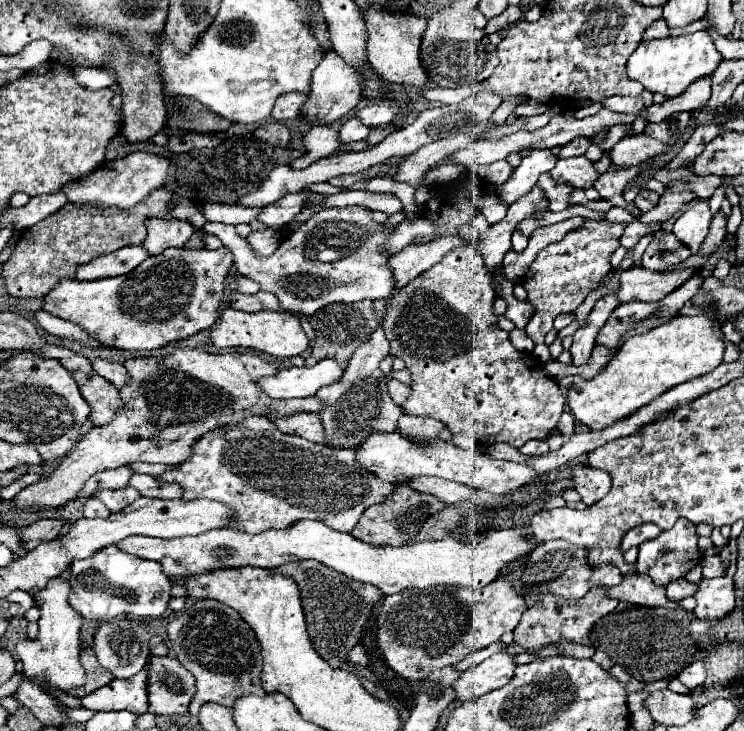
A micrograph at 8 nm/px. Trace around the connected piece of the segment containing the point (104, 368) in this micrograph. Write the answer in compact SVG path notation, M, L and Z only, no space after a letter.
M96 359L92 361L92 367L106 379L110 379L110 383L114 383L114 387L124 387L130 381L130 375L126 373L126 367L112 361L112 359Z

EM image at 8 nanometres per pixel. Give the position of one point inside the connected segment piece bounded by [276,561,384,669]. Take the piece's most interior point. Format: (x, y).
(337, 609)

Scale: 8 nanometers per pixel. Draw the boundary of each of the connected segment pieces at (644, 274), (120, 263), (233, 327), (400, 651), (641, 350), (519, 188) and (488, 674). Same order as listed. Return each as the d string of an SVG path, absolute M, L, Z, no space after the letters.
M632 267L620 275L618 299L622 303L630 299L640 299L644 303L660 301L668 293L678 289L684 281L688 281L692 275L700 273L700 269L702 267L690 267L690 269L674 269L666 273L656 273L644 267Z
M142 245L122 247L120 251L114 251L112 255L98 257L92 263L80 267L76 279L84 279L84 281L88 279L88 281L92 281L92 279L126 275L128 271L136 269L146 257L148 257L148 253L146 253L146 249Z
M226 307L220 315L220 321L212 329L212 343L222 349L248 347L248 349L256 349L256 351L262 351L274 357L294 357L294 355L302 355L302 351L308 347L308 337L302 331L296 315L288 311L284 313L276 313L276 311L242 313L238 309Z
M498 579L482 589L404 589L382 599L378 617L378 647L386 663L398 675L410 681L424 681L432 671L456 665L468 653L484 649L496 643L504 633L514 631L526 609L526 601L512 591L510 579Z
M676 315L668 323L654 327L648 335L630 337L608 361L608 367L592 379L574 377L568 391L568 407L578 423L588 425L592 431L610 427L612 423L634 415L640 407L652 403L668 389L700 377L722 363L724 343L722 329L708 317Z
M534 149L530 151L520 167L512 173L511 177L498 187L498 195L506 201L507 204L512 204L522 195L530 192L532 185L536 185L536 179L542 175L542 173L548 173L554 165L556 165L558 157L552 155L552 151L544 149Z
M506 651L494 653L480 665L466 669L456 681L454 681L454 693L456 701L476 701L482 695L504 687L516 671L516 665L512 661L512 655Z

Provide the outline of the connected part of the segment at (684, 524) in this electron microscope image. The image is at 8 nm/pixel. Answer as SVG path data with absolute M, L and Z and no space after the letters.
M678 519L672 529L664 531L660 537L640 545L640 555L638 555L636 567L638 567L638 573L648 575L656 585L666 587L670 581L686 577L686 573L700 561L702 561L702 555L698 551L696 527L686 519Z

